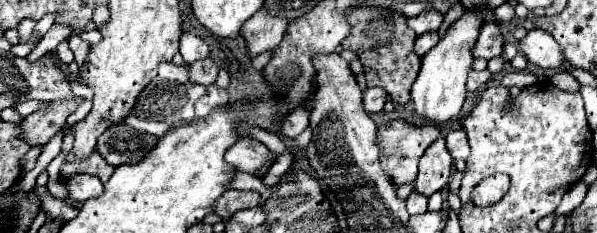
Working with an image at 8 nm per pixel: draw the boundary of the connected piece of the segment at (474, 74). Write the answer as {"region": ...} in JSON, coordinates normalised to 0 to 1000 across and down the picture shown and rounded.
{"region":[[[816,296],[809,305],[789,300],[782,339],[782,386],[787,395],[799,386],[802,373],[814,361],[824,326],[826,318]]]}

